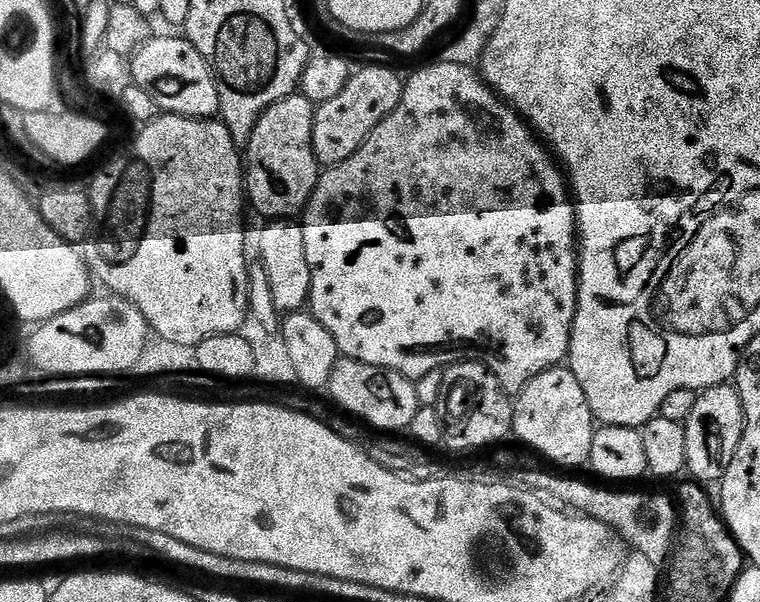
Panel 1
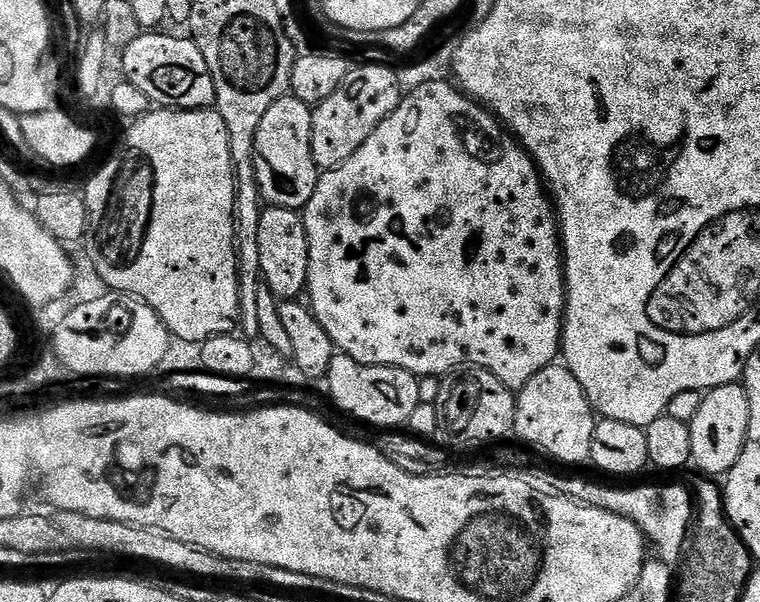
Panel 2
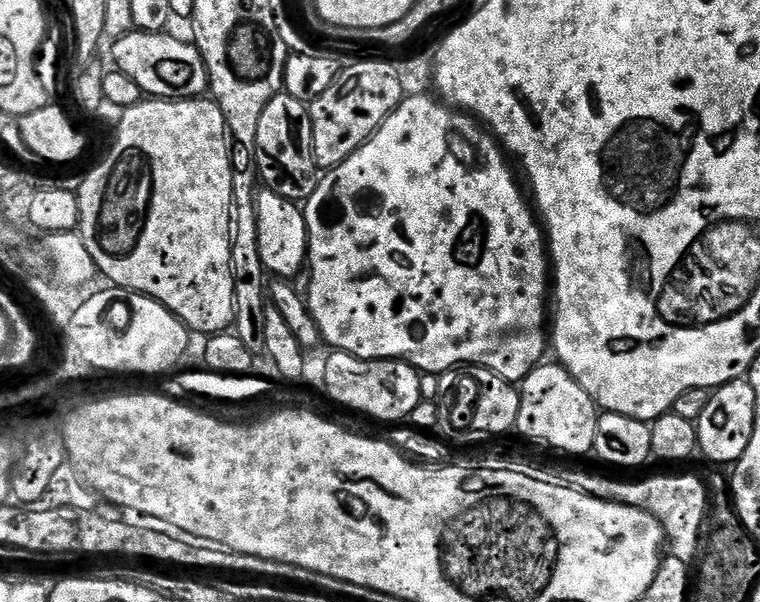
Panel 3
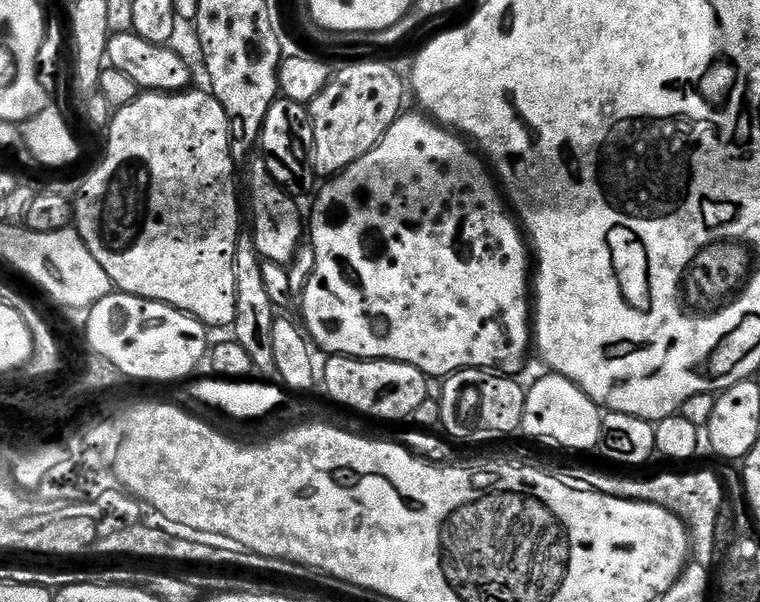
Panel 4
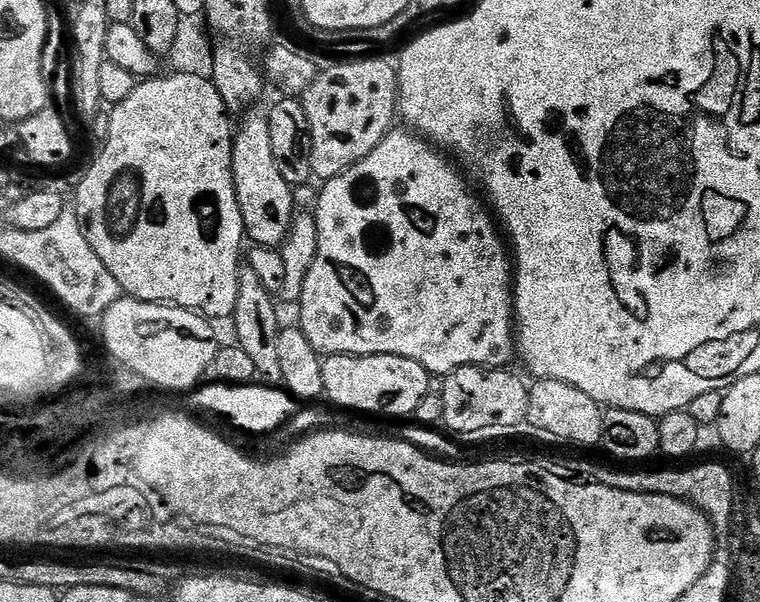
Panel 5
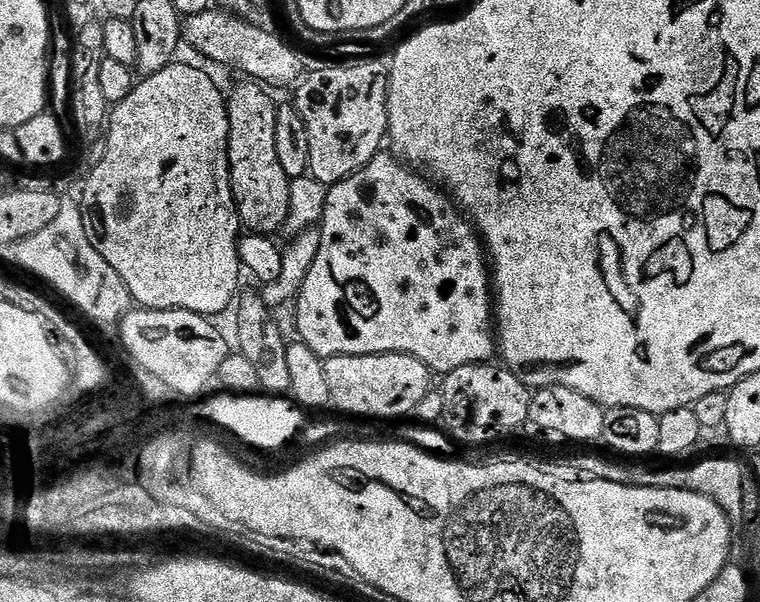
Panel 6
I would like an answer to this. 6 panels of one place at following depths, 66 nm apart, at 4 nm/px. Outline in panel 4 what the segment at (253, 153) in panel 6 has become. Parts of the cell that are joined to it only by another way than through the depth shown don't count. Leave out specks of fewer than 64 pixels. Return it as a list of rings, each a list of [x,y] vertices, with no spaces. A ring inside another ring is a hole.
[[[263,159],[256,160],[248,172],[248,192],[252,195],[252,225],[250,231],[261,261],[291,265],[306,236],[306,220],[300,217],[297,201],[285,188],[276,183]]]

